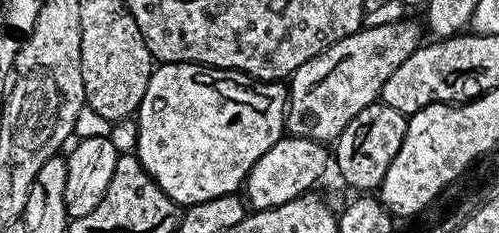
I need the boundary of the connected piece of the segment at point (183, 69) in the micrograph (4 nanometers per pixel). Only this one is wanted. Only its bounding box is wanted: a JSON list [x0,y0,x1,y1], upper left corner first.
[134,62,290,208]

